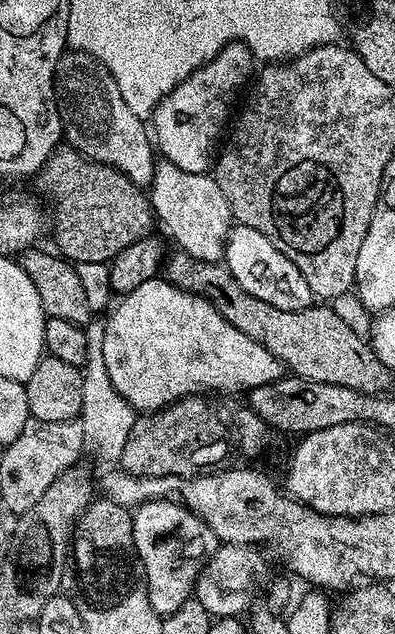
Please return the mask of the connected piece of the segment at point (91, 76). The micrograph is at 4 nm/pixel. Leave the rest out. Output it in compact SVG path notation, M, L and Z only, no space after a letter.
M66 51L61 55L60 62L56 65L56 106L60 112L63 140L71 148L77 149L80 154L89 157L91 161L97 161L122 171L122 175L129 177L135 185L151 186L152 176L156 174L158 164L153 138L142 118L134 115L130 107L126 107L126 99L122 99L118 85L114 83L110 71L100 60L79 51Z

